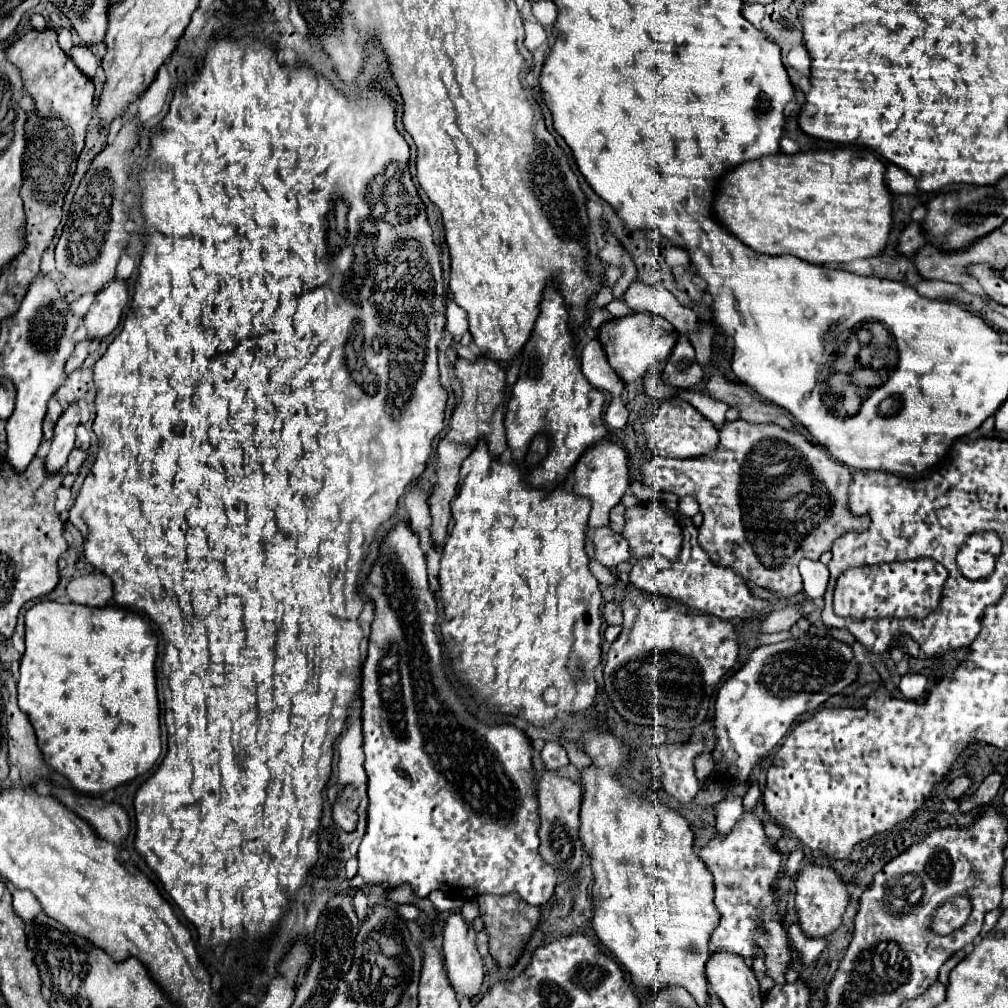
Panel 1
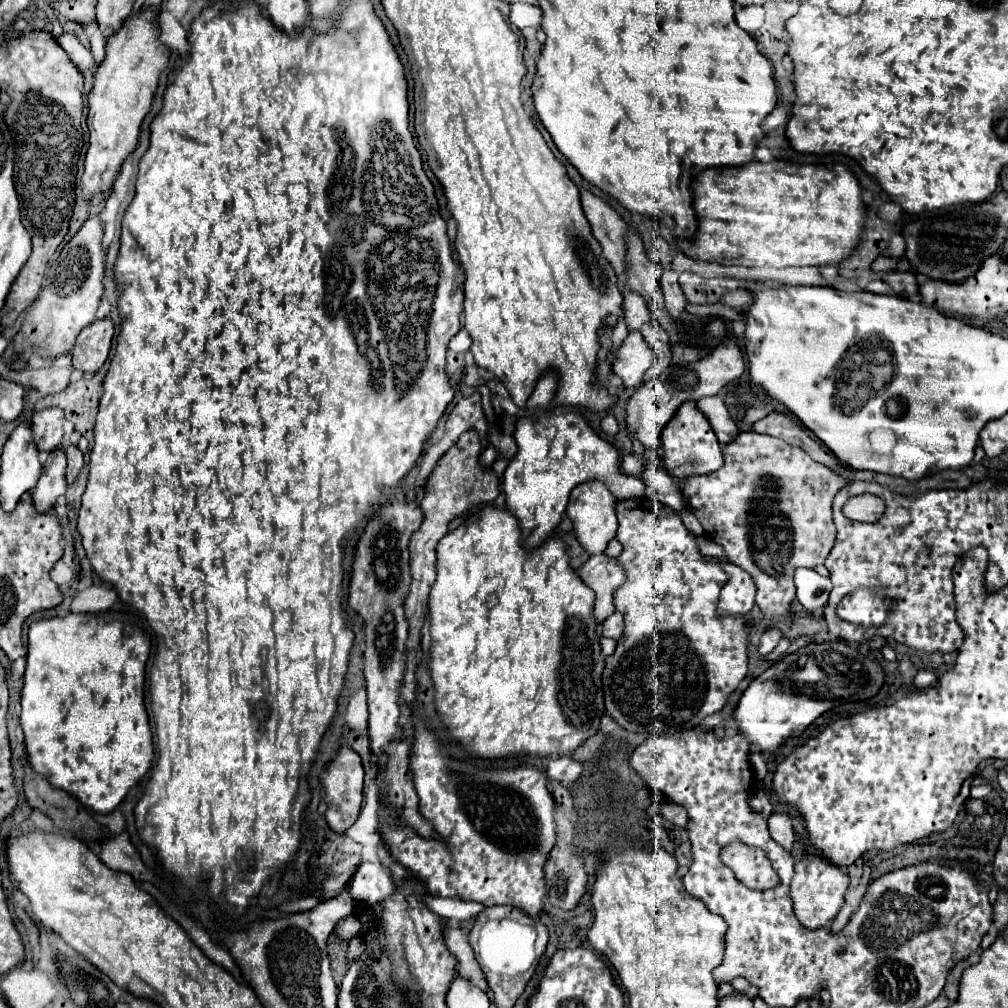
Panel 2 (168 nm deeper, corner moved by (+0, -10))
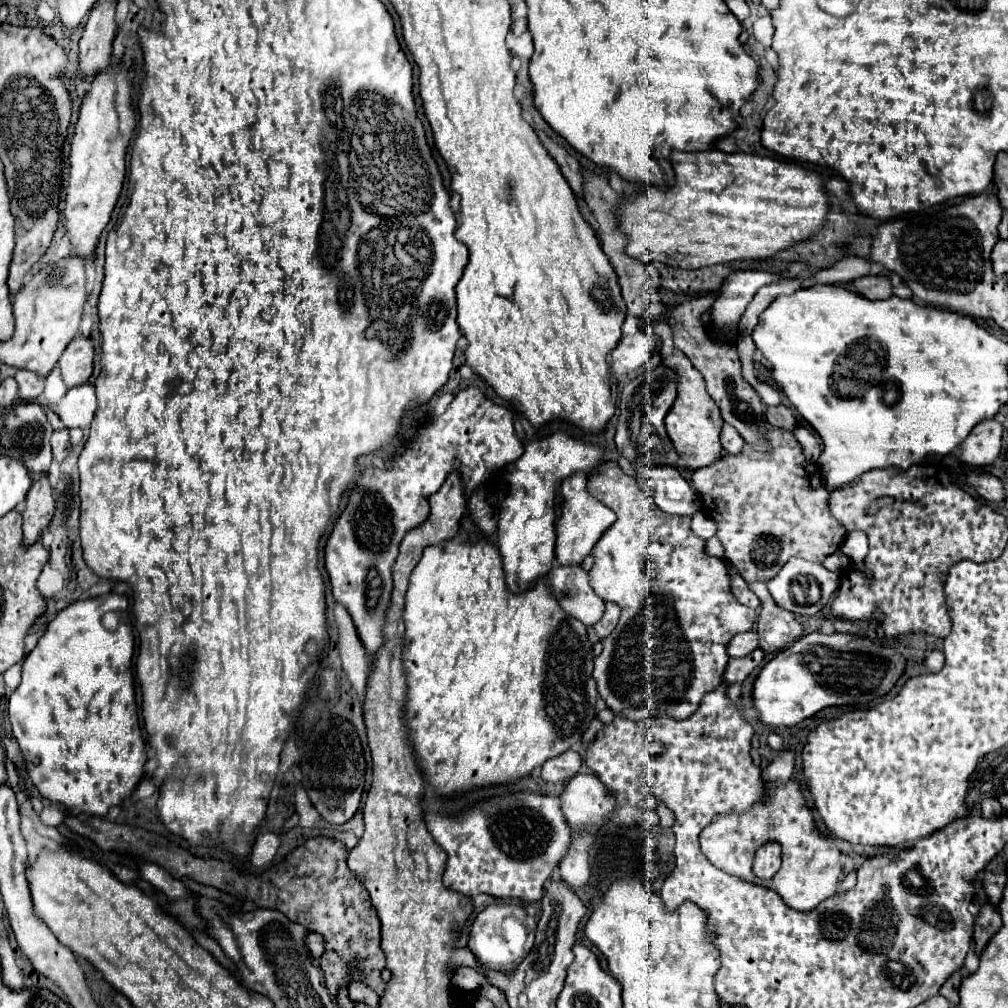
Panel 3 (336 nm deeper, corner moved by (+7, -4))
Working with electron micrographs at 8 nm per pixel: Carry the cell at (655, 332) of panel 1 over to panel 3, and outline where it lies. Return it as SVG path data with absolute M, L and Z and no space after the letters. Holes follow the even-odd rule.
M643 330L633 336L623 336L609 354L613 374L629 374L641 368L652 357L656 347L654 338Z

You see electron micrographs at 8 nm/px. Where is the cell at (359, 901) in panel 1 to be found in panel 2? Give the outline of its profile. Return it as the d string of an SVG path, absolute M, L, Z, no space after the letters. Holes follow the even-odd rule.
M361 936L352 938L348 943L347 959L354 961L358 959L366 950L365 942Z

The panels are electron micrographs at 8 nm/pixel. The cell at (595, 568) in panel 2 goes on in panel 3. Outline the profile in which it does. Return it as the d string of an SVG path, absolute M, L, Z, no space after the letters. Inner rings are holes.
M559 566L551 570L549 584L561 610L585 626L601 620L605 602L589 586L589 576L581 566Z

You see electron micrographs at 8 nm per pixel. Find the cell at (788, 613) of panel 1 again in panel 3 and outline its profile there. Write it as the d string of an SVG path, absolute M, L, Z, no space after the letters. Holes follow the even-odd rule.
M755 630L733 636L731 642L729 642L729 656L731 658L743 658L743 656L751 654L757 648L757 640L759 638L757 638Z

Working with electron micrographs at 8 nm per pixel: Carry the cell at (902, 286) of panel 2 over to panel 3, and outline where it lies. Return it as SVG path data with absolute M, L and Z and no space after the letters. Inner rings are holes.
M863 276L851 282L855 292L869 298L869 300L883 300L891 296L891 282L881 276Z

